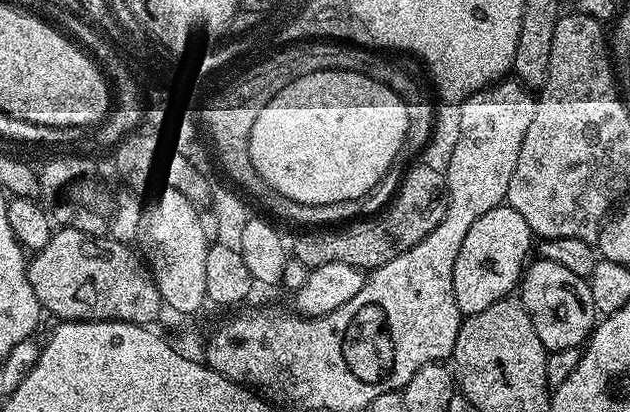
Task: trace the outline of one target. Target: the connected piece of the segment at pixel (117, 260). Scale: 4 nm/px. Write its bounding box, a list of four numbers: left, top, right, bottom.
[28,228,163,325]

